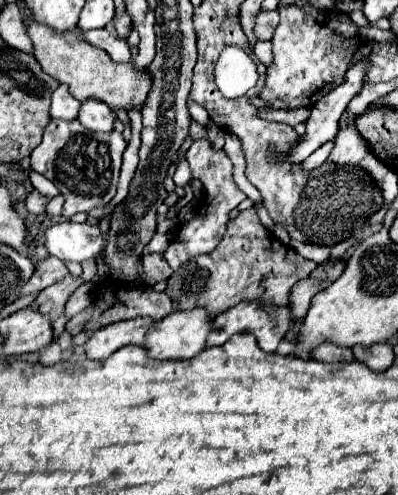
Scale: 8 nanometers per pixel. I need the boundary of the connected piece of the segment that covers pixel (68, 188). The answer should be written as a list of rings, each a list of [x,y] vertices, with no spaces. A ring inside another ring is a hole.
[[[50,119],[50,123],[44,129],[44,139],[32,151],[30,161],[32,169],[48,177],[64,195],[66,203],[62,217],[70,219],[78,211],[90,211],[94,207],[106,205],[116,195],[116,183],[124,149],[126,141],[118,131],[110,131],[108,135],[96,135],[86,127],[82,127],[78,119],[74,121]]]

